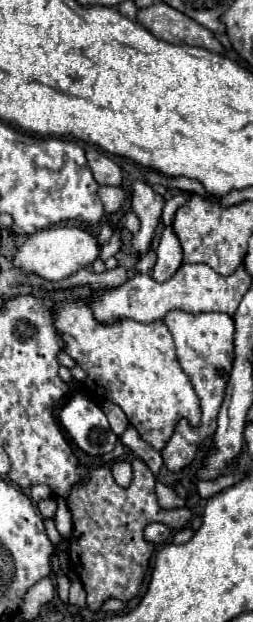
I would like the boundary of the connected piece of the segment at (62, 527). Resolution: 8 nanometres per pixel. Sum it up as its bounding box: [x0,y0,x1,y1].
[55,499,73,537]

